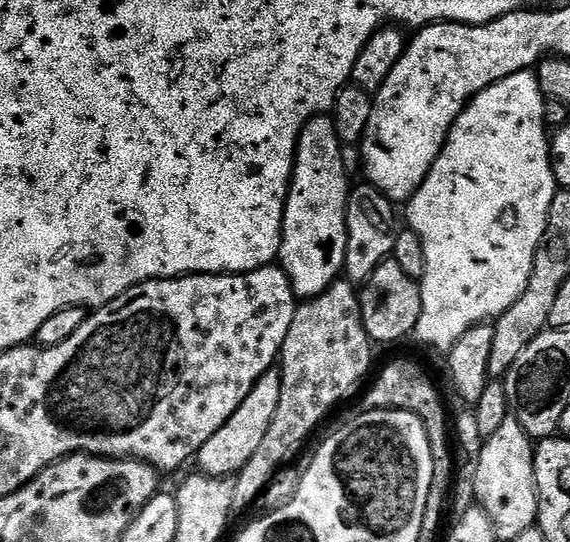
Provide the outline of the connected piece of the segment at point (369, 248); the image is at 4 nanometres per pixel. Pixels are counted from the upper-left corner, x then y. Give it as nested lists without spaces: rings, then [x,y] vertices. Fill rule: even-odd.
[[[368,184],[354,185],[349,191],[345,223],[347,224],[347,252],[345,253],[344,277],[354,284],[364,284],[379,268],[381,262],[392,255],[399,223],[394,203],[389,201],[383,192],[379,192]]]

